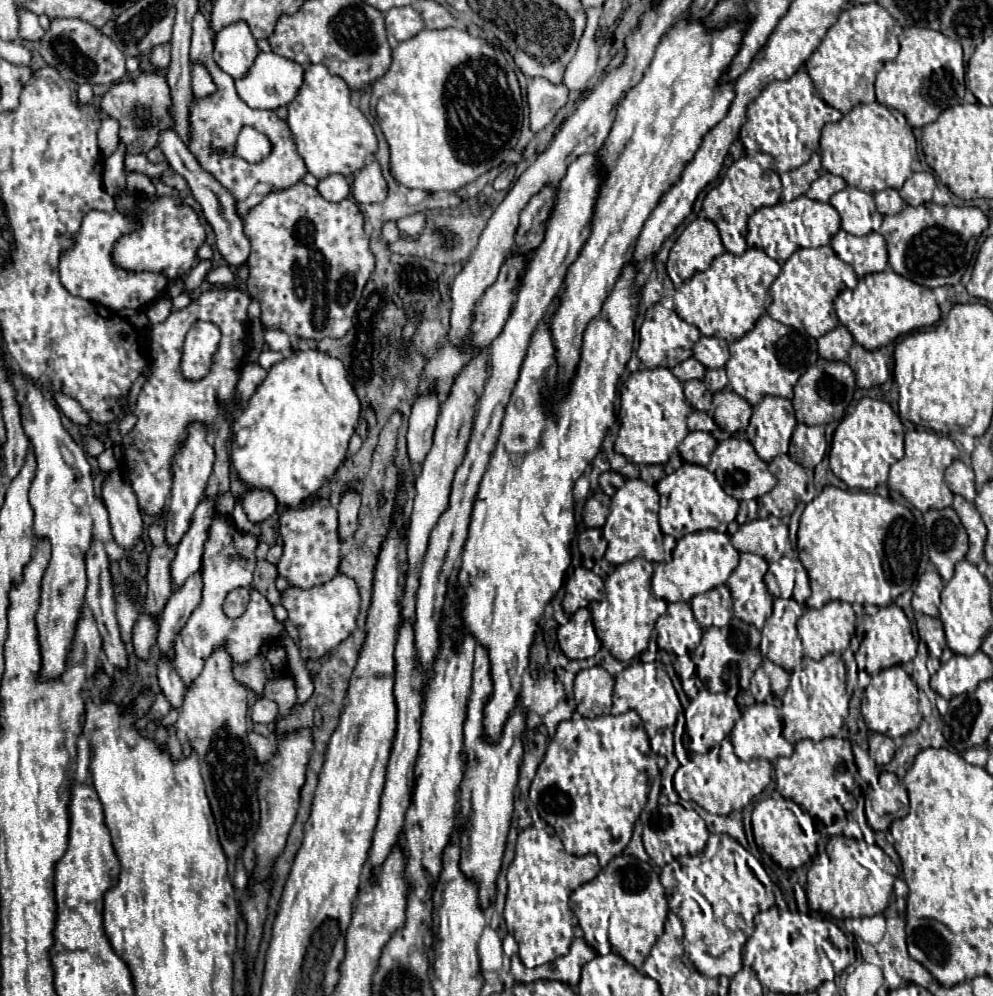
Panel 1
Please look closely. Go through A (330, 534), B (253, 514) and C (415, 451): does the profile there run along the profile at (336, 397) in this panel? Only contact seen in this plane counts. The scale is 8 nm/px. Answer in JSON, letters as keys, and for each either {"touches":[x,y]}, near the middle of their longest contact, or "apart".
{"A":{"touches":[294,507]},"B":{"touches":[269,492]},"C":"apart"}

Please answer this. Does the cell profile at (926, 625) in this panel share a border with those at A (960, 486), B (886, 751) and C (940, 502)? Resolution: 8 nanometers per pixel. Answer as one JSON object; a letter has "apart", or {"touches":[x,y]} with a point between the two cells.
{"A":"apart","B":"apart","C":"apart"}

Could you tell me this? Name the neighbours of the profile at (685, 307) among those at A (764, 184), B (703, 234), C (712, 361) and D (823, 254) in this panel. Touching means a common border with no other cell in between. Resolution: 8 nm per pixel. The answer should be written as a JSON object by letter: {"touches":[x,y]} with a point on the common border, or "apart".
{"A":{"touches":[735,253]},"B":{"touches":[701,271]},"C":{"touches":[717,336]},"D":{"touches":[769,287]}}

